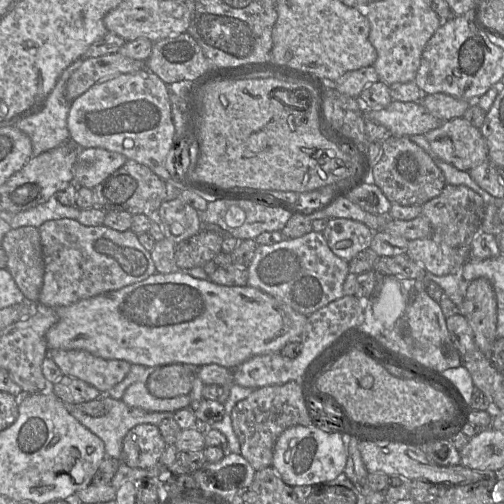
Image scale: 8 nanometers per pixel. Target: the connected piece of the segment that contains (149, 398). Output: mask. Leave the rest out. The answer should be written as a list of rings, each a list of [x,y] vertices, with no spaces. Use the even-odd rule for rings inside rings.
[[[146,367],[141,377],[130,385],[122,397],[122,401],[129,407],[139,408],[148,412],[172,412],[189,409],[190,395],[174,398],[156,398],[147,389],[147,380],[158,367]]]

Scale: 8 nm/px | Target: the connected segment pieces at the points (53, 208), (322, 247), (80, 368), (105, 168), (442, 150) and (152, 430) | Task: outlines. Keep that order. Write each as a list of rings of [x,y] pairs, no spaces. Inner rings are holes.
[[[52,196],[47,202],[39,204],[31,209],[16,213],[11,222],[11,229],[22,226],[32,226],[39,228],[44,222],[56,219],[77,220],[80,210],[77,206],[62,205]]]
[[[313,230],[298,238],[258,245],[248,273],[248,285],[308,316],[344,296],[343,284],[349,273],[349,264],[332,252],[322,232]]]
[[[51,350],[49,356],[63,375],[82,380],[101,393],[107,393],[128,374],[131,364],[103,359],[84,350]]]
[[[104,148],[82,149],[73,167],[74,184],[77,187],[93,189],[122,167],[127,160],[123,154]]]
[[[463,117],[444,121],[440,126],[427,132],[424,136],[437,157],[459,170],[469,171],[489,160],[488,146],[480,128],[474,127]]]
[[[139,424],[125,435],[119,460],[131,468],[157,467],[167,446],[158,426]]]

